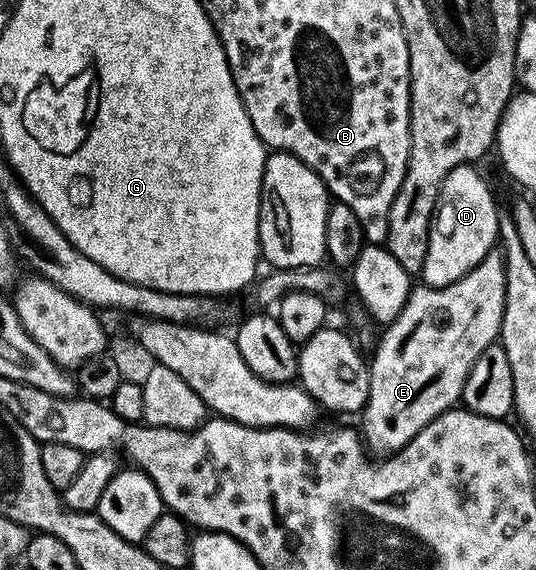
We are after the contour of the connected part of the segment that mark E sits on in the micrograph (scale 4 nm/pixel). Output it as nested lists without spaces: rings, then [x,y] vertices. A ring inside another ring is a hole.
[[[493,247],[478,267],[446,287],[413,286],[398,319],[385,326],[376,354],[370,357],[370,391],[362,410],[362,440],[373,458],[390,457],[406,447],[406,443],[426,427],[426,423],[453,408],[463,398],[470,367],[474,367],[478,355],[499,338],[504,305],[505,261],[503,251],[498,247]]]

